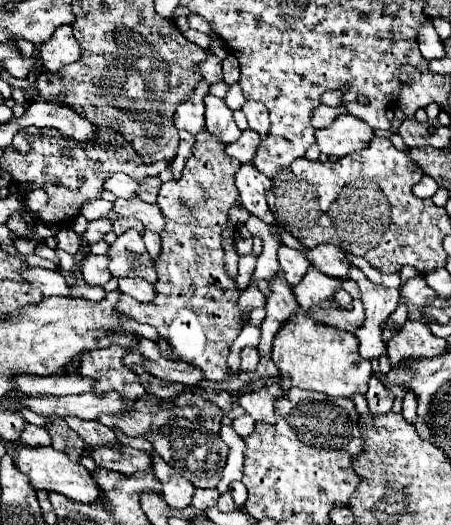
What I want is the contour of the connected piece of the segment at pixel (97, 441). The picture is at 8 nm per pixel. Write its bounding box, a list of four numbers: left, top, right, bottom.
[64,416,120,450]

